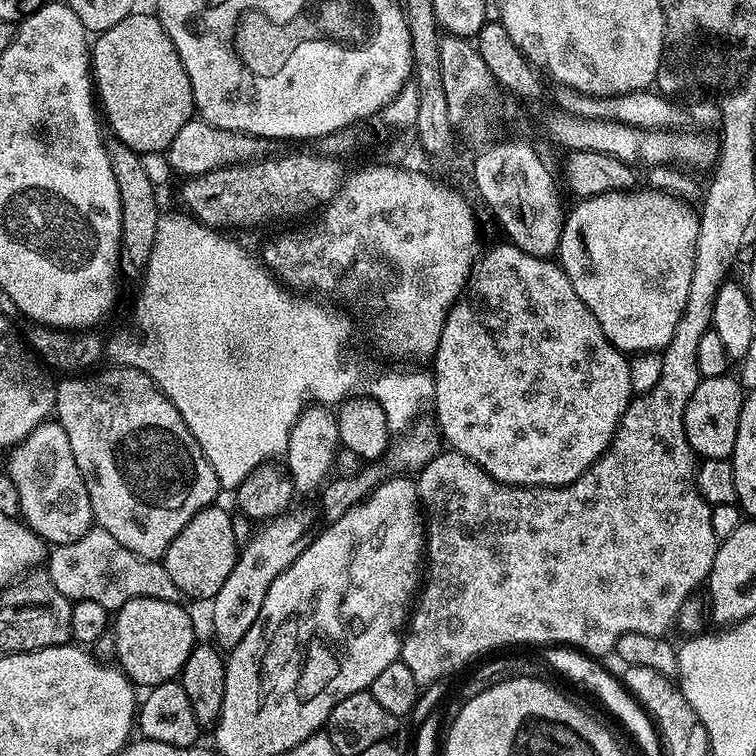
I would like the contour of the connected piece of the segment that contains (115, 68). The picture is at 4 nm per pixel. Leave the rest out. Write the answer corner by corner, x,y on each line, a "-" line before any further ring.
151,11
131,12
118,26
95,37
90,48
90,75
107,127
138,153
167,153
178,130
196,112
186,66
182,66
170,34

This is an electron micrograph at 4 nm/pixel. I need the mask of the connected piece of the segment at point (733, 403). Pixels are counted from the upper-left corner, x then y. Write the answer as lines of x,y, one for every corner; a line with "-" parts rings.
735,375
718,378
702,378
686,402
684,425
686,438
697,457
705,460
727,460
734,450
734,438
738,438
738,414
742,414
746,389

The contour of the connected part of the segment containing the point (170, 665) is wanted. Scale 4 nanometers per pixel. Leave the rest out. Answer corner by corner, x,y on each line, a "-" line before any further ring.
134,598
115,609
116,660
133,685
165,684
168,680
177,679
182,666
186,666
186,658
190,658
198,637
192,616
182,605
162,598

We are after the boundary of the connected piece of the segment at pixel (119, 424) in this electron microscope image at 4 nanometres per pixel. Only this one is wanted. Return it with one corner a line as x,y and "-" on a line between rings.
108,366
105,372
96,372
93,376
84,375
88,374
68,374
65,375
68,377
64,381
56,384
54,416
62,426
62,430
66,430
66,438
70,438
70,450
74,450
74,462
78,462
78,470
82,474
90,498
93,521
102,530
106,530
106,534
118,538
118,542
122,542
122,546
126,546
126,550
147,560
160,560
164,551
170,546
170,542
174,542
174,538
178,538
178,530
182,530
182,526
186,526
186,522
190,522
190,518
194,518
194,514
198,514
198,510
209,507
215,501
212,499
216,495
221,495
222,489
214,474
214,466
210,466
206,454
202,454
202,446
198,446
194,434
190,432
190,427
186,426
182,415
178,414
178,410
174,410
174,402
170,402
170,398
166,398
166,394
162,394
146,374
142,374
134,368

